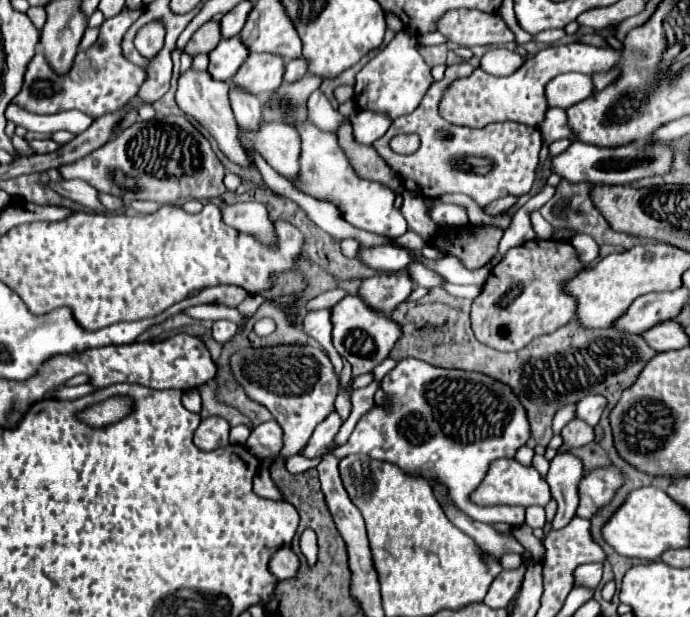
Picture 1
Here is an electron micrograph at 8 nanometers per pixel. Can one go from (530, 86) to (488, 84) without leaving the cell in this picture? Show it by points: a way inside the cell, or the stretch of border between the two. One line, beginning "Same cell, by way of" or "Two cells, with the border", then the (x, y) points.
Same cell, by way of (513, 89), (504, 94)

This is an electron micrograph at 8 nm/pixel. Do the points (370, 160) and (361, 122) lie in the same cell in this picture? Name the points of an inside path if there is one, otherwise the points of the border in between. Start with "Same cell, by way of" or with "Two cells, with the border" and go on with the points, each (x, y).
Two cells, with the border (349, 122), (351, 122), (354, 139), (358, 143), (361, 143), (362, 145), (373, 146)

